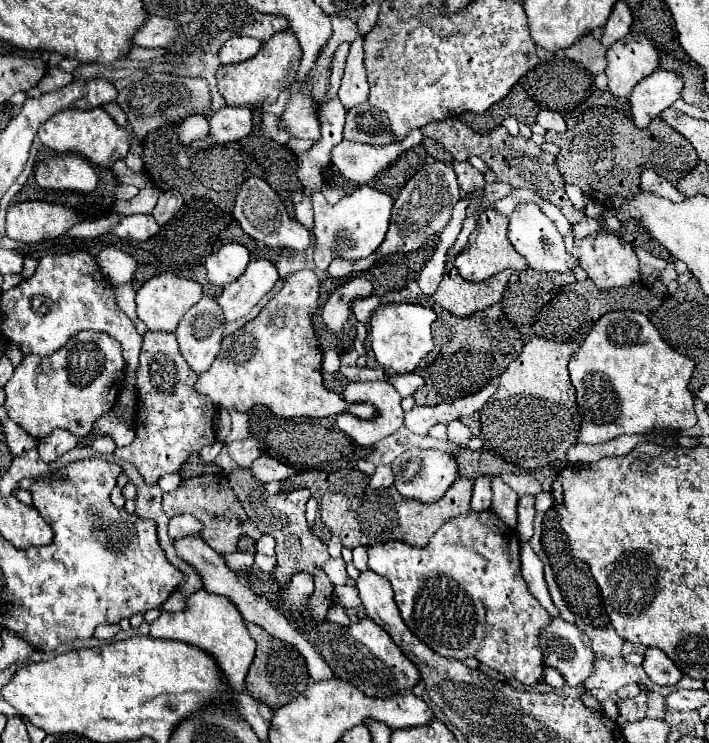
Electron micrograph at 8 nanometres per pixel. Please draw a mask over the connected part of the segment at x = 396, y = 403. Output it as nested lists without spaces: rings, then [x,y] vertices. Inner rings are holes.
[[[366,381],[366,383],[348,383],[348,387],[344,389],[344,399],[346,401],[362,401],[362,403],[370,403],[376,407],[376,417],[364,421],[358,417],[338,417],[336,423],[340,427],[342,433],[346,433],[354,443],[362,445],[362,447],[372,447],[376,441],[392,435],[402,423],[404,423],[404,411],[400,407],[400,393],[388,383],[388,381]]]

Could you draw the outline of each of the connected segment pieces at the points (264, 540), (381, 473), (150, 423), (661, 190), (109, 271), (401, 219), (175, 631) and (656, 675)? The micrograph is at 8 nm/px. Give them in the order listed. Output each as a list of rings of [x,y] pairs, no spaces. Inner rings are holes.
[[[262,535],[260,541],[256,543],[256,551],[262,555],[274,555],[274,537]]]
[[[386,465],[376,467],[374,475],[372,475],[372,477],[370,477],[370,481],[368,481],[368,485],[370,485],[370,487],[374,487],[374,489],[390,487],[392,483],[394,483],[394,473],[392,473],[392,469],[390,469],[390,467],[386,467]]]
[[[146,331],[144,333],[140,369],[138,369],[138,381],[136,381],[136,389],[138,389],[136,439],[130,447],[118,447],[114,451],[114,455],[134,463],[138,467],[140,475],[144,477],[144,481],[150,485],[154,485],[166,473],[176,473],[192,453],[198,453],[204,445],[208,445],[210,441],[216,441],[216,437],[214,437],[216,407],[206,395],[196,393],[196,389],[194,389],[196,379],[198,379],[198,375],[194,375],[194,371],[186,365],[184,357],[178,351],[178,341],[176,341],[174,333],[164,333],[164,331]]]
[[[642,169],[642,173],[640,173],[640,189],[648,191],[648,193],[654,193],[658,197],[666,197],[666,199],[670,199],[674,203],[680,203],[680,201],[686,199],[670,181],[666,181],[662,175],[658,175],[652,169]]]
[[[104,249],[98,253],[98,265],[102,273],[114,283],[126,283],[132,281],[132,275],[136,271],[136,259],[128,253],[122,253],[120,249]]]
[[[430,161],[418,173],[402,187],[398,199],[392,207],[390,217],[390,229],[386,233],[384,243],[374,251],[380,251],[380,257],[392,255],[392,253],[410,253],[426,245],[430,239],[442,233],[442,229],[452,219],[452,207],[460,199],[460,189],[456,181],[456,173],[452,165],[442,161]]]
[[[206,589],[192,593],[186,599],[186,603],[188,603],[186,611],[180,611],[180,613],[162,611],[162,615],[150,623],[150,637],[174,639],[174,641],[182,641],[182,643],[188,643],[188,645],[202,649],[204,653],[214,657],[228,687],[234,689],[234,693],[244,691],[244,677],[246,677],[248,667],[254,659],[256,643],[248,635],[246,623],[240,617],[238,609],[234,609],[234,605],[230,605],[230,601],[226,601],[226,597],[214,595]]]
[[[656,647],[646,651],[642,667],[646,675],[658,685],[676,685],[682,679],[682,671],[674,665],[674,661]]]

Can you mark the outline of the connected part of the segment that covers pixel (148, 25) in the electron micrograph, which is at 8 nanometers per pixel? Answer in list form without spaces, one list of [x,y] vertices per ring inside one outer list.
[[[148,17],[144,25],[132,35],[132,43],[140,47],[162,47],[162,45],[170,45],[172,39],[174,39],[174,21],[166,21],[164,17]]]

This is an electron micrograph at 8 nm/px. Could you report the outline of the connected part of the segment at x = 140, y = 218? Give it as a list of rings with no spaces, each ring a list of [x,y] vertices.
[[[128,215],[128,217],[122,217],[116,227],[110,229],[112,235],[120,239],[134,239],[134,241],[146,241],[158,231],[160,231],[160,225],[152,215]]]

